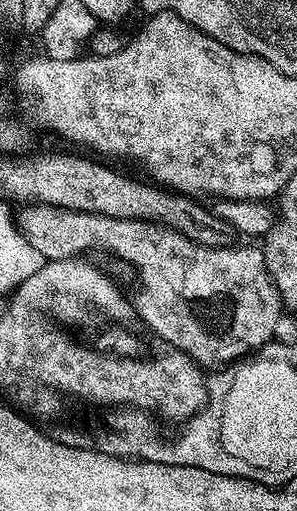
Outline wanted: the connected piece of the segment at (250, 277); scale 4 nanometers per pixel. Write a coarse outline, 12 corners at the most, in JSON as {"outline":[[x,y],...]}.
{"outline":[[17,212],[46,261],[112,252],[133,312],[204,369],[272,343],[262,247],[153,220]]}

